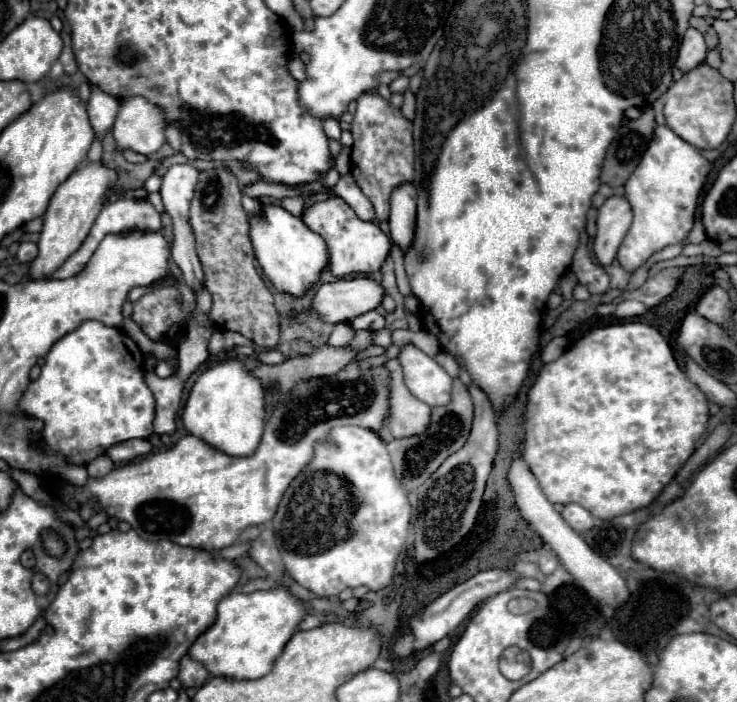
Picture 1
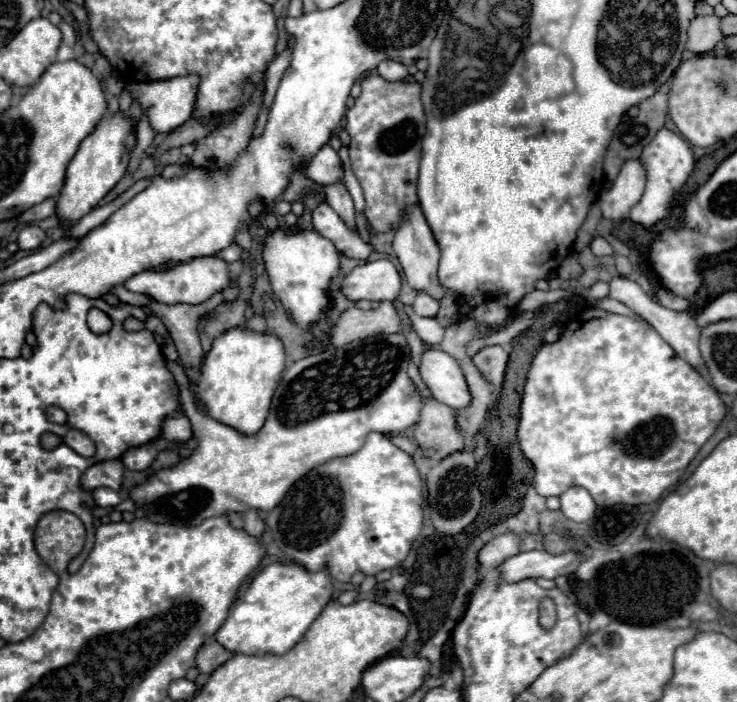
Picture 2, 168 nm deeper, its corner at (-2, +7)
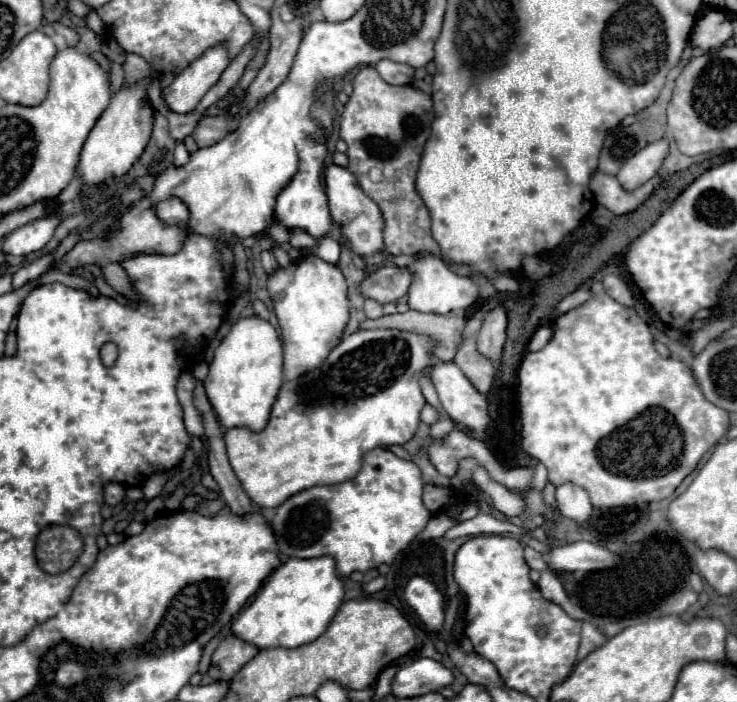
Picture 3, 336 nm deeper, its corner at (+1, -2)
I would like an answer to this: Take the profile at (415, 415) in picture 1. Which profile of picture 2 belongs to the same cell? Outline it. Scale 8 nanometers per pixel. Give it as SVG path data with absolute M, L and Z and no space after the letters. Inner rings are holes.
M424 399L422 413L418 423L414 425L414 439L424 447L434 451L432 459L440 461L456 451L464 451L468 441L460 435L460 427L456 427L454 409L436 401Z

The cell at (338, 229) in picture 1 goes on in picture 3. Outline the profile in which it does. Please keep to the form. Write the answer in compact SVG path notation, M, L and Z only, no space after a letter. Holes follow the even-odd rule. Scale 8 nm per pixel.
M323 236L319 240L319 246L317 246L317 256L319 258L323 258L325 262L331 262L331 264L337 264L339 254L341 254L341 246L339 246L337 240L333 240L329 236Z

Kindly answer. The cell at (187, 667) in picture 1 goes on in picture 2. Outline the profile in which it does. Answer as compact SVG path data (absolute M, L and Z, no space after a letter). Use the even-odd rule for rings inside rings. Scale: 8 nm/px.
M208 639L196 655L196 667L200 669L200 673L212 673L222 663L226 663L232 655L234 653L228 651L226 647L222 647L216 639Z

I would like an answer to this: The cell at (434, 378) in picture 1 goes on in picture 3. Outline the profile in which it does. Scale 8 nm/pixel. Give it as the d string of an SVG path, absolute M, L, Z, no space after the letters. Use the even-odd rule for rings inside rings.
M439 362L431 366L431 382L437 390L443 410L451 420L461 422L475 432L485 432L487 428L487 398L481 396L467 376L457 368L455 362Z

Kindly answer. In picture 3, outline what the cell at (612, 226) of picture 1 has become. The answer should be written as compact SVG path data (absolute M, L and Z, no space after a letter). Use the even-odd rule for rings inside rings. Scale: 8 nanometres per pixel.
M665 140L653 142L653 144L645 146L641 152L633 154L617 174L617 180L623 186L623 190L635 190L635 188L643 186L647 180L651 180L657 174L659 166L663 164L667 154L669 154L669 150L667 150Z

